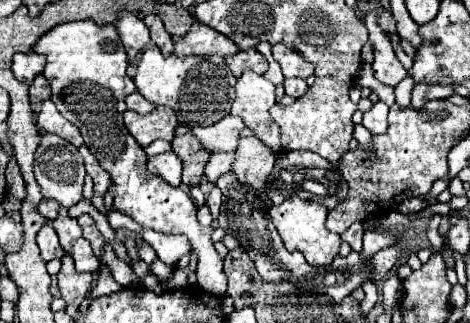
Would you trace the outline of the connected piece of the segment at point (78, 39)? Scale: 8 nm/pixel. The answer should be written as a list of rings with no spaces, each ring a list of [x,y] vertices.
[[[89,20],[65,22],[57,28],[51,28],[45,36],[41,36],[33,46],[33,52],[45,54],[47,58],[43,74],[51,84],[53,104],[67,120],[71,120],[81,130],[85,146],[111,174],[113,182],[109,192],[113,194],[113,208],[131,216],[137,224],[153,228],[157,232],[185,234],[191,242],[191,248],[199,254],[199,286],[213,296],[223,296],[227,290],[227,278],[223,274],[223,258],[215,252],[211,242],[213,228],[199,226],[195,218],[197,206],[185,190],[173,188],[153,174],[149,176],[145,168],[143,148],[125,130],[121,114],[127,110],[125,96],[135,90],[135,84],[127,76],[129,62],[117,28],[109,24],[99,28]]]

